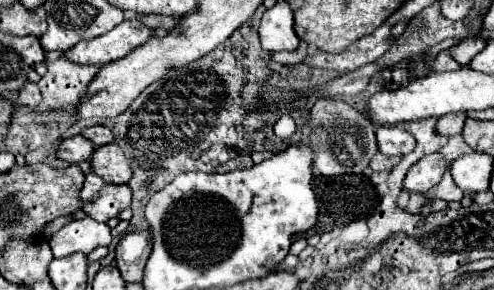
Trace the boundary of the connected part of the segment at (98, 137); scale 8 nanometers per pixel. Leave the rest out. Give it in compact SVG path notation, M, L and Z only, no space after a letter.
M102 125L86 127L86 129L82 129L82 133L80 133L80 135L84 135L86 139L90 139L96 147L100 147L100 145L106 145L106 143L112 143L112 141L114 141L112 131L108 131L108 129L106 129L106 127L102 127Z

